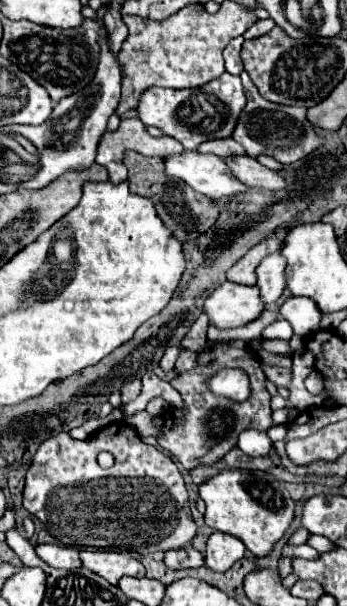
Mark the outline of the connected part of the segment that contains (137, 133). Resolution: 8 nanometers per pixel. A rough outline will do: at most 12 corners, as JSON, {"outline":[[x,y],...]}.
{"outline":[[123,118],[103,134],[97,164],[109,180],[128,179],[125,150],[165,156],[185,148],[169,136],[149,136],[139,118]]}

